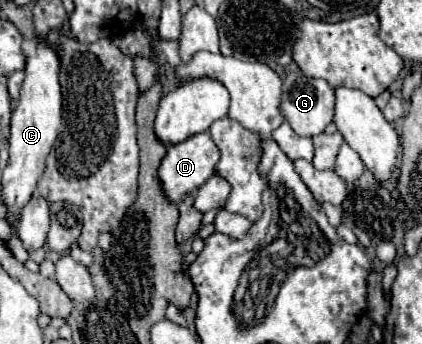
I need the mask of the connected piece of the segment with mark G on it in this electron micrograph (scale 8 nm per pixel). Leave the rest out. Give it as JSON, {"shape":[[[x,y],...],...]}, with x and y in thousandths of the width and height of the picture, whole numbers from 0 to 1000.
{"shape":[[[685,209],[671,227],[666,331],[690,360],[699,390],[732,395],[732,401],[746,390],[761,390],[770,366],[789,349],[789,302],[794,302],[794,267],[770,233],[732,227],[718,209]]]}

